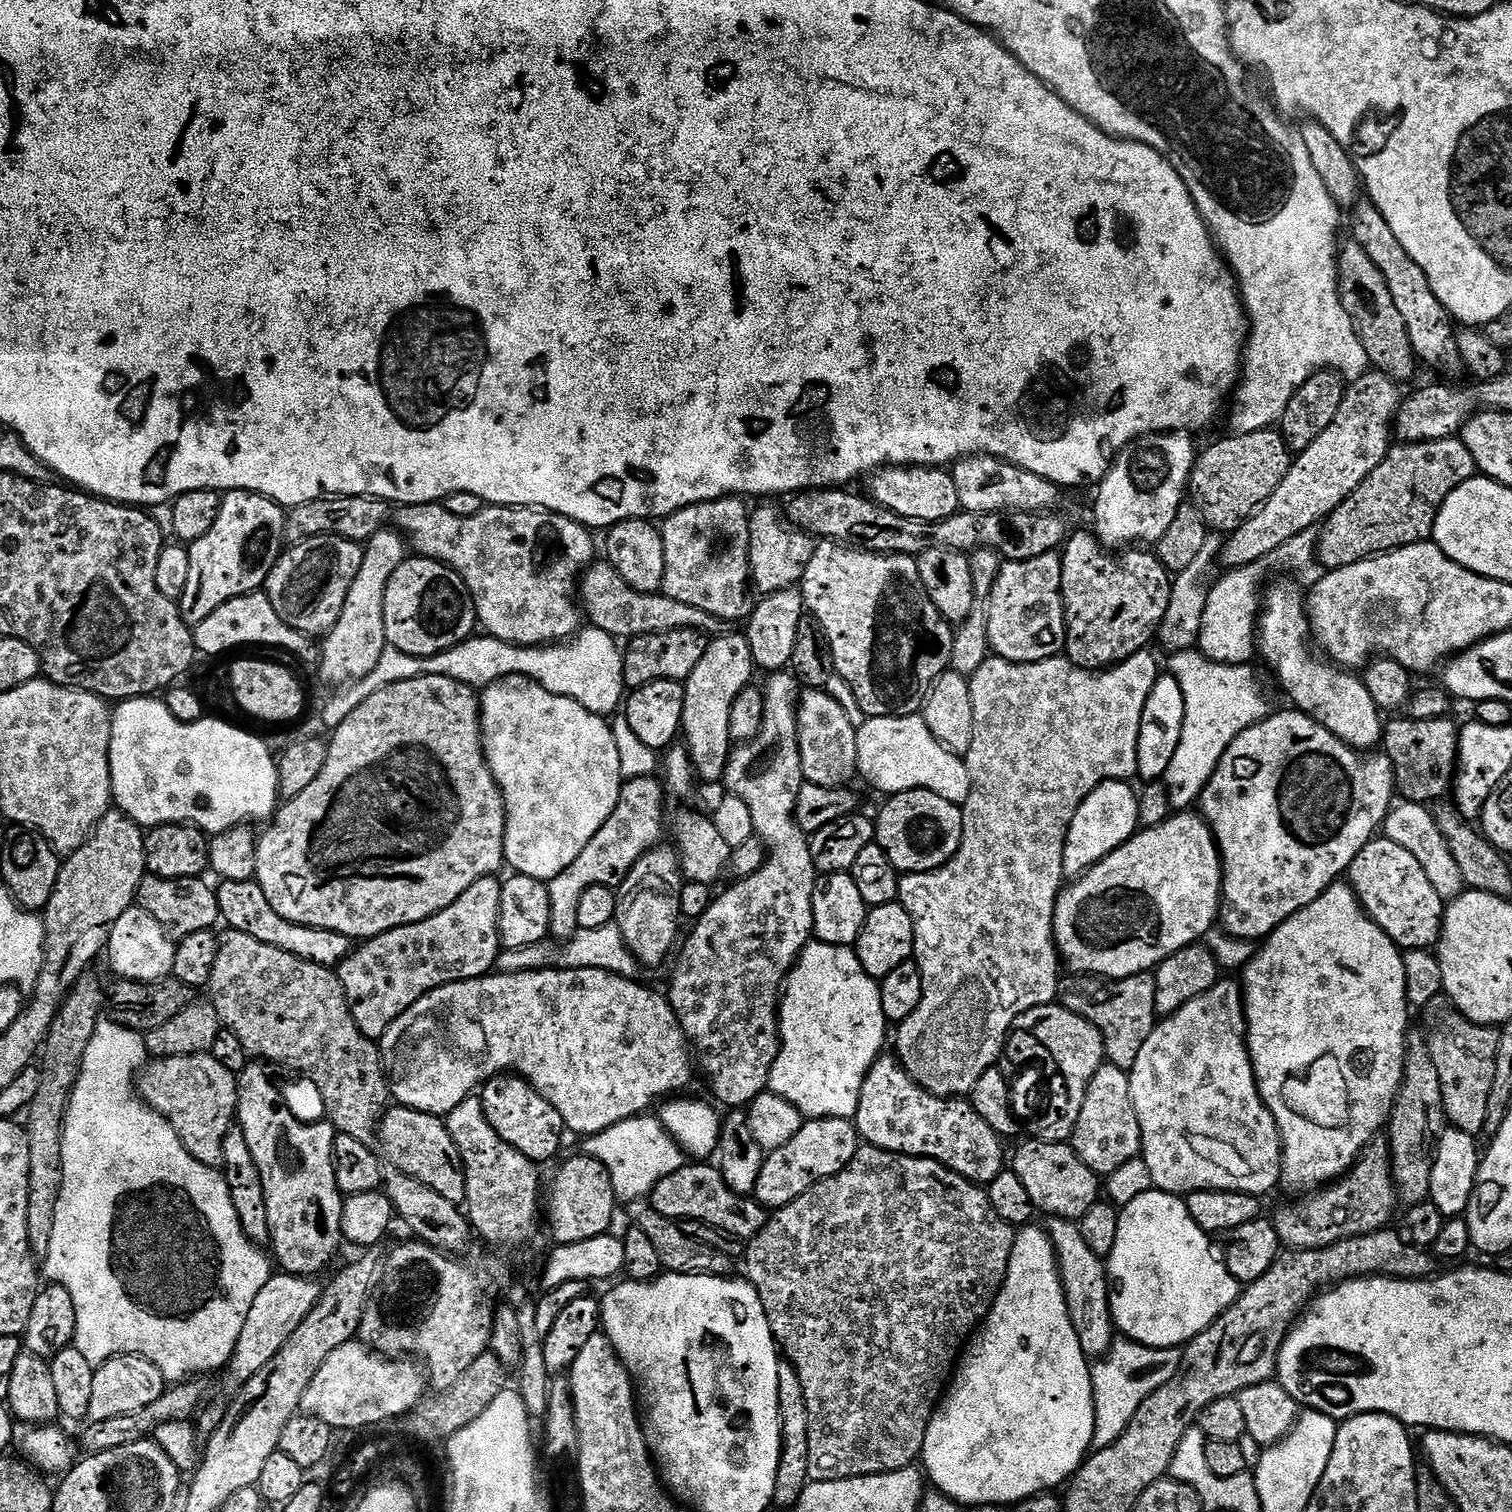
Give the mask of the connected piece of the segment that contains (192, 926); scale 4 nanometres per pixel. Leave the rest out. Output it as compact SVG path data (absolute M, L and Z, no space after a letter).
M146 874L136 891L136 904L174 942L185 940L190 934L207 932L215 929L221 923L220 907L216 897L216 888L207 884L204 878L182 878L181 880L171 880L170 878L158 878L151 874Z

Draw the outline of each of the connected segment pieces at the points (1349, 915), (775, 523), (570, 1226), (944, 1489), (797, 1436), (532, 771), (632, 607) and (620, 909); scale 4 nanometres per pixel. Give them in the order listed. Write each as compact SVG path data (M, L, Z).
M1337 882L1331 884L1326 891L1310 906L1295 912L1286 922L1282 922L1255 949L1254 955L1242 969L1242 991L1244 994L1244 1020L1248 1024L1248 1053L1252 1059L1252 1069L1256 1075L1256 1085L1260 1097L1270 1110L1280 1135L1282 1150L1282 1166L1280 1167L1280 1184L1292 1194L1307 1194L1339 1180L1356 1165L1356 1159L1364 1153L1364 1149L1377 1139L1376 1132L1385 1127L1392 1117L1392 1107L1396 1105L1396 1095L1404 1081L1404 1055L1408 1049L1408 979L1404 965L1404 952L1378 926L1376 921L1368 917L1351 884Z
M760 508L748 517L750 526L750 580L760 594L777 592L783 588L799 585L804 577L806 566L810 566L810 558L814 558L817 541L808 533L800 531L786 522L785 517L776 508Z
M583 1154L572 1156L556 1172L552 1189L546 1192L548 1224L557 1245L582 1242L586 1238L605 1235L616 1216L618 1201L614 1186L610 1186L610 1174L602 1162Z
M1024 1226L1019 1229L1014 1238L1014 1250L1010 1250L1010 1262L1006 1270L1004 1284L992 1303L991 1310L977 1327L974 1335L965 1343L962 1355L958 1360L958 1367L947 1385L946 1391L936 1413L932 1415L930 1426L926 1430L924 1451L922 1453L922 1468L930 1481L931 1487L949 1496L961 1506L975 1506L977 1504L999 1504L1001 1506L1015 1506L1022 1500L1028 1500L1040 1492L1059 1489L1067 1485L1077 1470L1084 1465L1093 1451L1094 1438L1094 1394L1092 1393L1092 1369L1090 1358L1078 1343L1078 1334L1074 1334L1074 1326L1070 1322L1070 1310L1066 1306L1064 1287L1060 1277L1060 1263L1056 1260L1056 1248L1043 1227Z
M781 1359L778 1366L778 1414L780 1415L780 1461L778 1462L778 1478L776 1479L775 1507L795 1509L800 1503L800 1495L810 1483L808 1467L810 1466L810 1418L806 1410L806 1394L802 1394L802 1382L798 1379L798 1370L789 1360Z
M507 676L505 680L500 680L489 688L483 689L479 693L479 697L480 736L484 740L484 757L494 774L496 785L502 790L502 798L506 806L504 859L507 867L509 869L512 867L513 873L522 876L538 878L545 882L553 880L555 876L562 874L562 870L566 870L566 866L570 866L570 862L574 862L574 858L578 858L578 854L582 854L582 850L586 850L586 842L590 842L590 838L594 838L594 834L598 834L598 830L602 830L606 818L610 818L620 797L622 777L618 762L618 746L614 743L612 725L605 717L594 714L590 710L586 710L586 706L574 702L574 698L562 698L558 694L550 694L550 690L546 690L541 684L535 684L525 676Z
M596 562L580 578L578 585L578 604L586 617L587 623L598 630L606 630L606 634L627 642L642 634L666 634L670 630L686 630L693 628L699 632L715 638L725 631L725 621L714 614L706 614L706 610L698 610L698 606L686 606L686 602L678 602L675 598L664 595L663 591L639 592L634 586L626 586L622 574L614 570L614 566L607 562Z
M657 846L652 848L643 858L626 874L624 880L619 881L616 898L615 924L626 942L626 946L634 954L637 965L656 968L668 955L673 955L677 947L676 935L680 932L682 917L680 914L680 895L685 886L685 878L680 863L680 854L675 847Z

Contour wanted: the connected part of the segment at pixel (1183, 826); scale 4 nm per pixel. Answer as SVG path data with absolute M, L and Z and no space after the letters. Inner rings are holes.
M1177 811L1169 816L1166 822L1162 822L1162 826L1137 831L1135 836L1131 836L1126 843L1118 846L1118 850L1106 854L1106 858L1102 858L1094 867L1075 877L1067 886L1061 887L1052 918L1052 939L1055 941L1056 951L1060 953L1061 961L1067 967L1069 964L1072 967L1069 969L1076 974L1103 976L1106 980L1121 980L1122 978L1130 978L1134 974L1152 972L1170 954L1174 954L1186 946L1197 943L1201 938L1207 937L1208 931L1214 927L1218 920L1220 887L1223 881L1224 866L1220 862L1220 848L1212 836L1212 827L1204 821L1203 816L1195 811Z

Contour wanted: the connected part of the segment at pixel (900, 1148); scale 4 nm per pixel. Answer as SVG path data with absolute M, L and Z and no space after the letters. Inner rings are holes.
M881 1054L874 1062L874 1066L870 1066L870 1070L866 1074L866 1082L862 1082L862 1094L858 1098L858 1110L854 1117L856 1131L859 1139L864 1144L872 1144L875 1148L881 1148L887 1152L901 1152L904 1156L925 1156L927 1160L936 1160L942 1166L946 1166L950 1170L957 1172L962 1178L971 1180L972 1183L986 1186L990 1182L994 1182L994 1178L998 1178L1000 1172L1006 1168L1006 1152L1004 1156L1005 1141L994 1130L990 1130L990 1126L986 1126L986 1122L979 1116L978 1110L974 1110L974 1106L967 1099L957 1098L955 1096L935 1096L930 1094L922 1086L918 1086L914 1082L914 1078L910 1078L910 1074L901 1066L899 1060L892 1054Z

